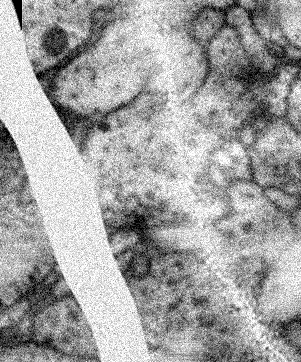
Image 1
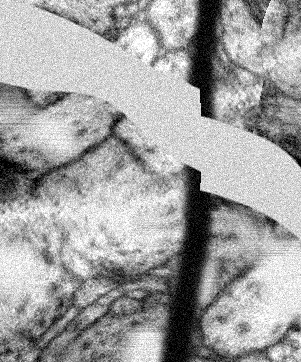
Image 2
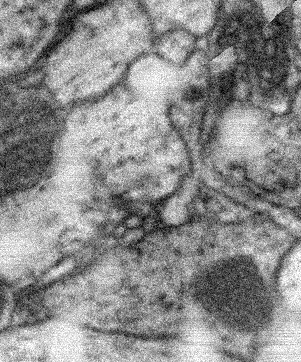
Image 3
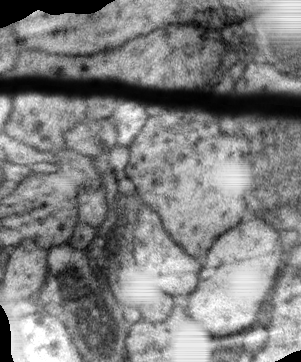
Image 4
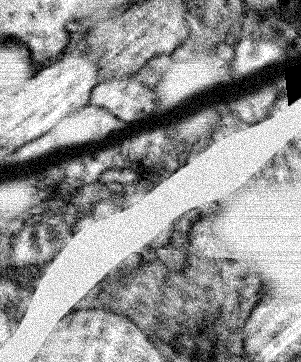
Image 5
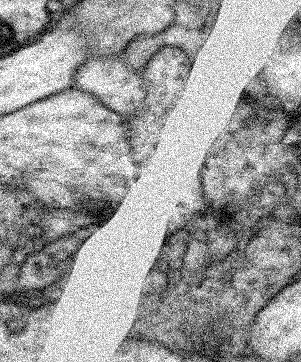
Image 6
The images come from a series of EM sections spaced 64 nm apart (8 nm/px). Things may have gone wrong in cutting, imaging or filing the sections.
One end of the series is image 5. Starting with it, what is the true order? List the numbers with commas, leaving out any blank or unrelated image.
5, 6, 2, 1, 4, 3

